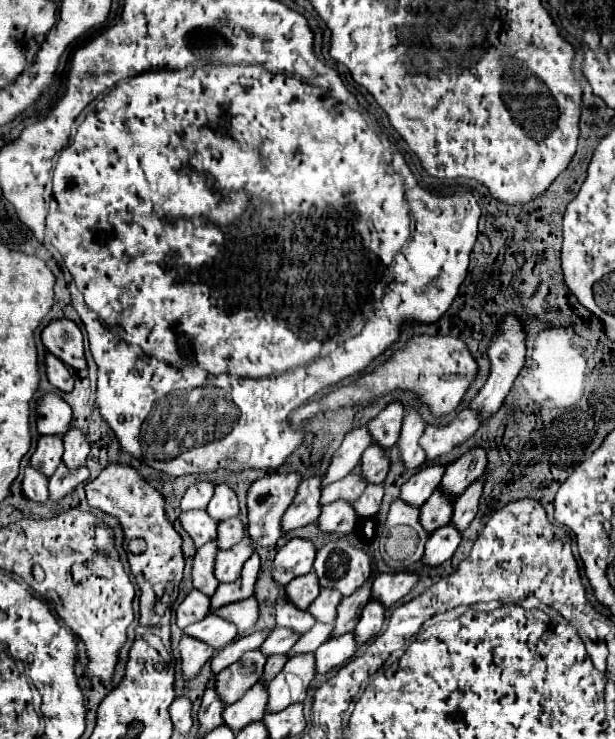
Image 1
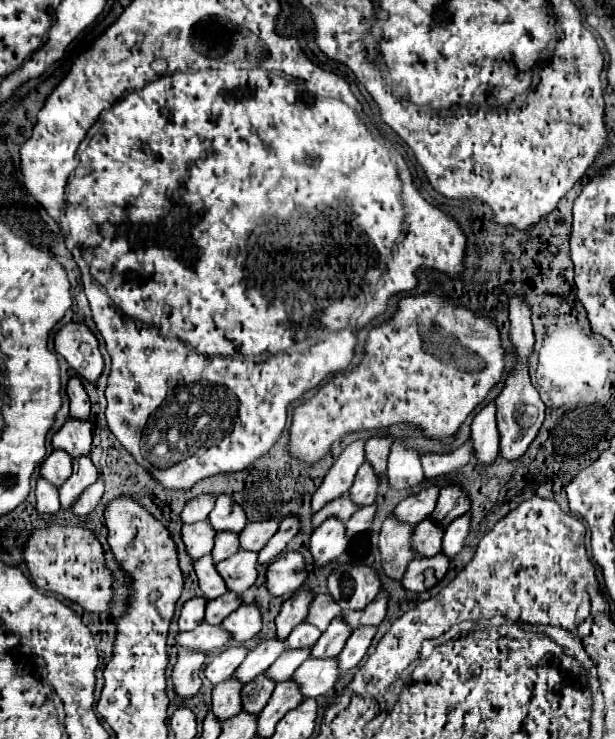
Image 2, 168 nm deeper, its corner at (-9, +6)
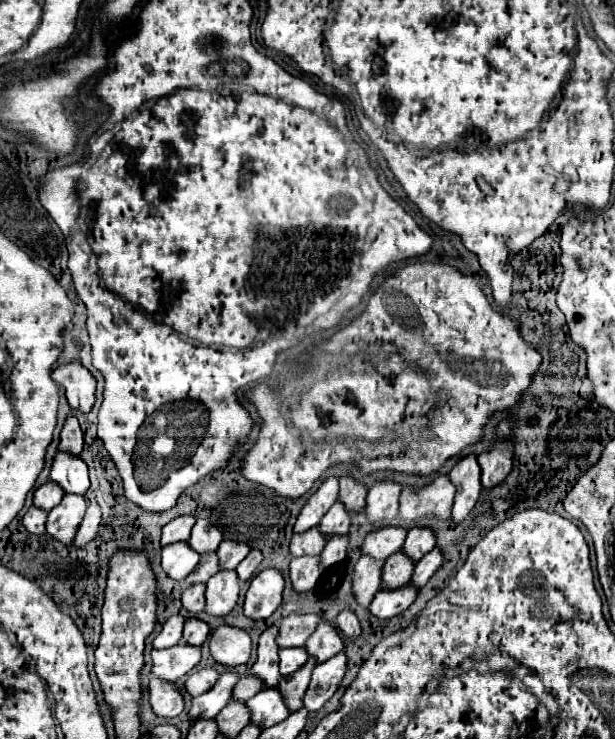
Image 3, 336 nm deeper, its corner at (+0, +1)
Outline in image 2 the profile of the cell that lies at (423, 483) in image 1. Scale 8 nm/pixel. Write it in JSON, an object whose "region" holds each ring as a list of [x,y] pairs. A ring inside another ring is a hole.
{"region":[[[438,483],[420,489],[414,495],[408,495],[404,501],[400,501],[394,509],[396,517],[400,521],[408,521],[408,523],[420,523],[424,517],[428,517],[434,507],[436,507],[436,497],[438,497]]]}

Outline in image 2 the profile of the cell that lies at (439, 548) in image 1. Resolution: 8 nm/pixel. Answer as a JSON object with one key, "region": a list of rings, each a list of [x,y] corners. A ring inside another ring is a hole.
{"region":[[[442,551],[434,557],[416,557],[408,565],[402,585],[410,591],[426,591],[444,577],[444,573],[448,571],[448,565],[450,565],[450,559]]]}

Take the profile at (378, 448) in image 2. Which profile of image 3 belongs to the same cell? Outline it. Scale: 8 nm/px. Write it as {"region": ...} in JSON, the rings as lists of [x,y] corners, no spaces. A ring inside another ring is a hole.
{"region":[[[349,476],[339,478],[339,502],[347,508],[349,514],[363,510],[365,496],[367,496],[367,486],[355,482]]]}

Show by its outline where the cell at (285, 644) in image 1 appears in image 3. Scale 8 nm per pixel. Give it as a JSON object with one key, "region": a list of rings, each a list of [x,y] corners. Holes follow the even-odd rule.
{"region":[[[231,670],[223,672],[221,678],[217,680],[217,684],[207,694],[191,700],[189,720],[197,722],[197,720],[211,720],[211,718],[215,718],[227,706],[227,702],[231,698],[231,690],[233,690],[237,680],[239,680],[239,676],[235,672],[231,672]]]}

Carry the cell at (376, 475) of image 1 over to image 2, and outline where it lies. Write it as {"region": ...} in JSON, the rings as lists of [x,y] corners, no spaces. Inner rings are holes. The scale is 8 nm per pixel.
{"region":[[[364,461],[362,467],[356,473],[356,481],[350,487],[352,491],[352,499],[358,503],[358,507],[362,505],[370,505],[376,499],[376,491],[380,485],[380,477],[374,471],[374,467],[370,465],[370,461]]]}

